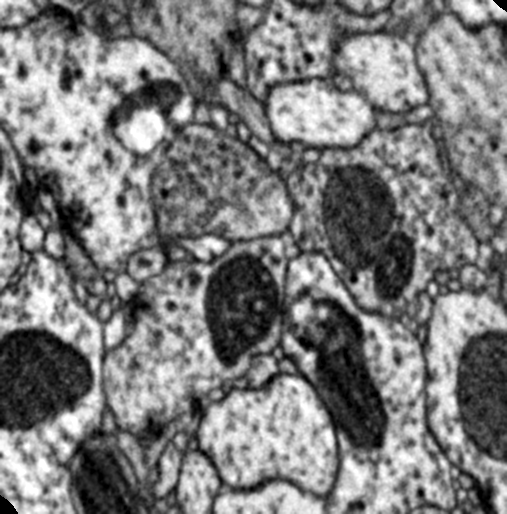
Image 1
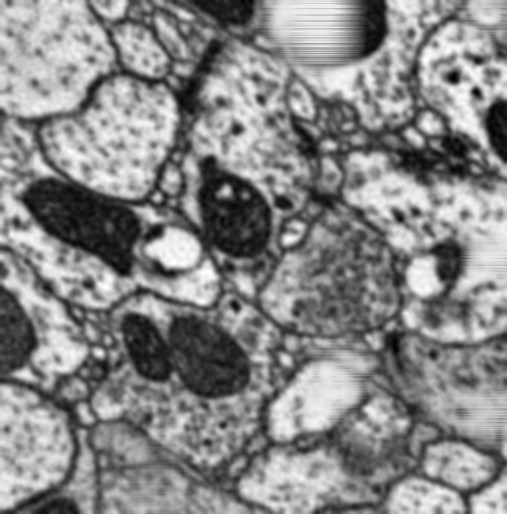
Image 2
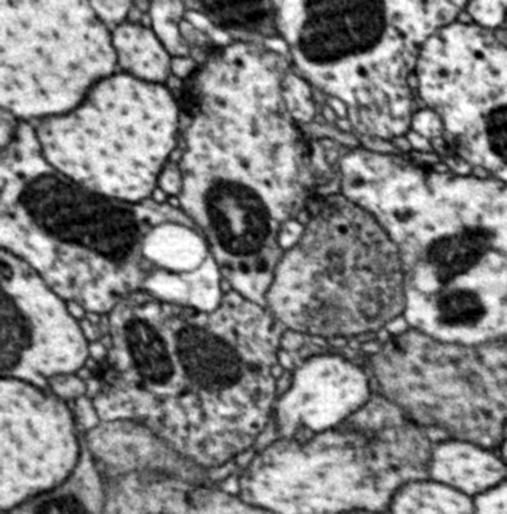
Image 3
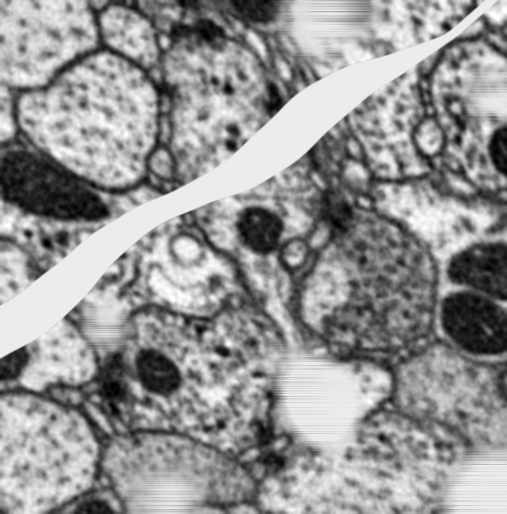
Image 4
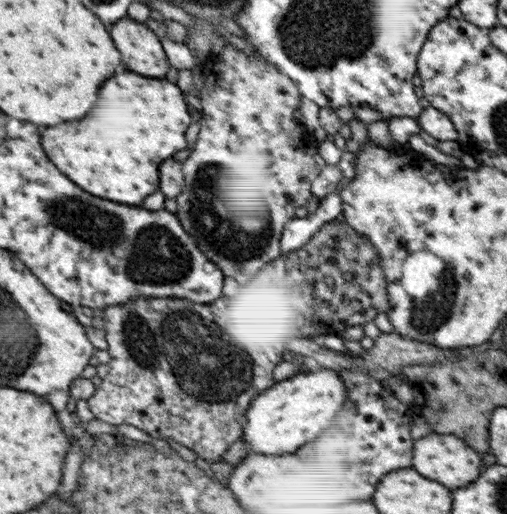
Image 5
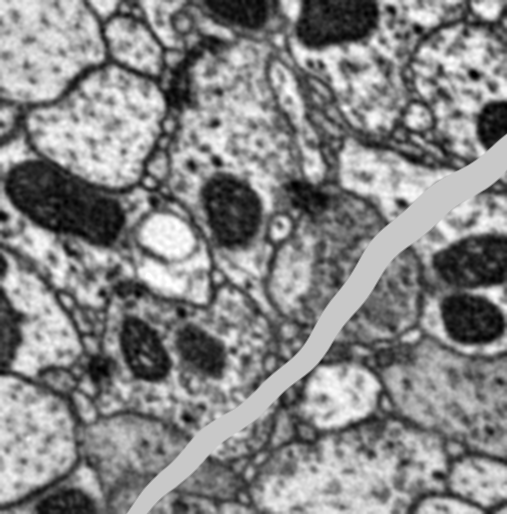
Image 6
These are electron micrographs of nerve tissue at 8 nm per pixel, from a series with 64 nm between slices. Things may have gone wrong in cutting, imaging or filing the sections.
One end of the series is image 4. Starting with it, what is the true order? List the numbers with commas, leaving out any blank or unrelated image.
4, 6, 3, 2, 1, 5

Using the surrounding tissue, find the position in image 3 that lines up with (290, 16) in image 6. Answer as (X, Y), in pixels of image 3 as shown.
(300, 26)

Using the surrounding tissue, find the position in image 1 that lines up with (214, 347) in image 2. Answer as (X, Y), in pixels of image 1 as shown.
(343, 217)

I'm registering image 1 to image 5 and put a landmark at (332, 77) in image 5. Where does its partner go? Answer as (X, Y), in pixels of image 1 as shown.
(74, 336)

